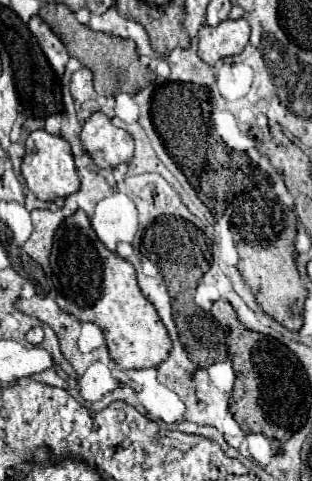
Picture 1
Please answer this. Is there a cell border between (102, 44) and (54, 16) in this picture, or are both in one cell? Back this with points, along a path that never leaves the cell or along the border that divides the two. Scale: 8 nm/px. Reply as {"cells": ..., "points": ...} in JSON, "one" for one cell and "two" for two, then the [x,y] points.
{"cells":"one","points":[[79,27]]}

